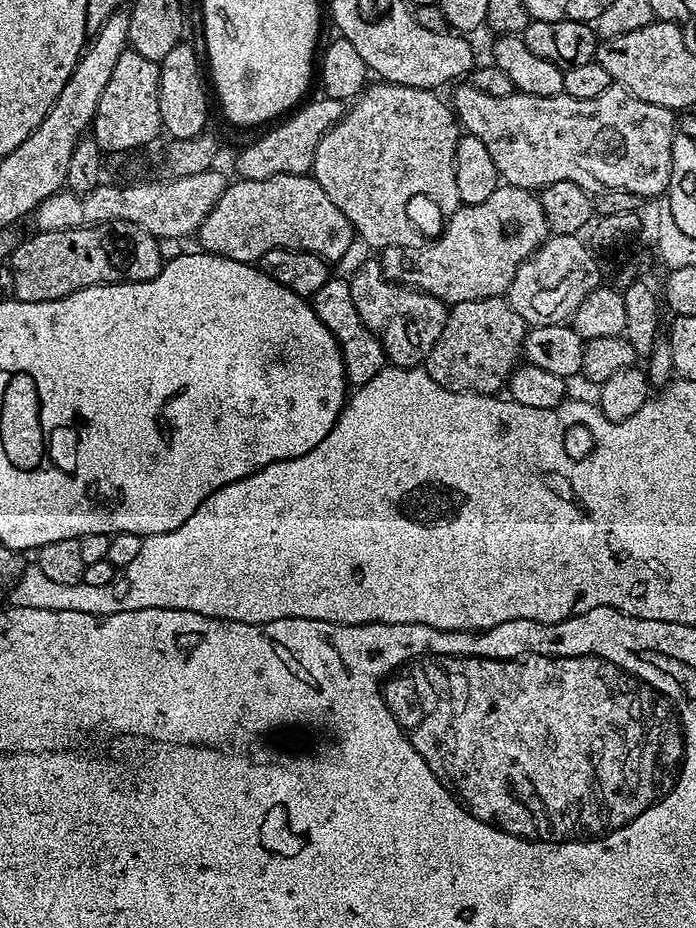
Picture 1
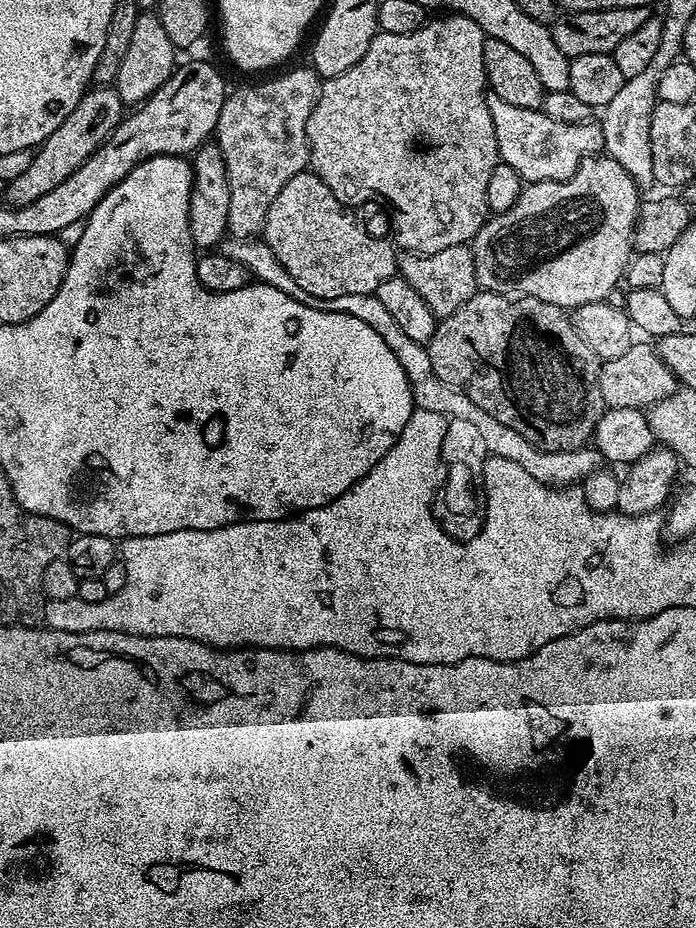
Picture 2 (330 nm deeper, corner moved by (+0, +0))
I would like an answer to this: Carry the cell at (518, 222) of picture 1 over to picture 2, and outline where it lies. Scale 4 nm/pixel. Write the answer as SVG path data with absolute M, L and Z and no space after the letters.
M597 154L587 156L578 166L576 173L565 180L543 180L537 184L525 183L524 189L520 191L518 202L514 202L514 206L510 206L510 210L498 212L489 215L484 221L484 225L478 230L478 234L470 242L472 253L474 254L474 270L476 271L477 285L485 292L498 292L502 296L533 296L542 302L550 302L554 306L565 310L575 310L584 304L590 302L598 302L599 300L607 301L608 296L616 288L616 283L625 279L628 270L628 261L634 255L634 241L636 238L636 219L638 218L638 210L642 203L641 189L636 187L634 178L630 178L630 174L626 174L626 170L622 166L618 166L618 162L614 162L614 158L610 158L606 154Z

